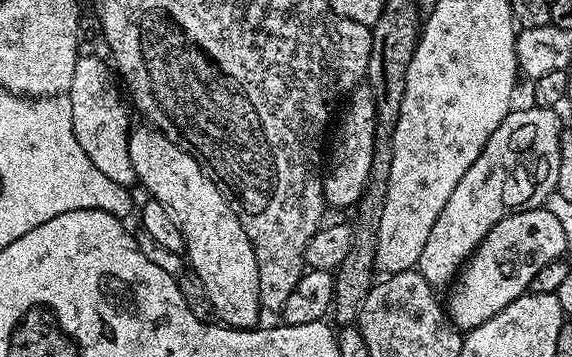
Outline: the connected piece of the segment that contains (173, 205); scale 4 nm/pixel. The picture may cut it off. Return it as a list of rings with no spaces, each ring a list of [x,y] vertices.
[[[150,125],[137,126],[130,132],[128,139],[128,157],[132,161],[138,186],[143,186],[148,196],[171,211],[173,218],[179,222],[181,233],[185,237],[186,262],[197,277],[201,277],[205,289],[209,293],[209,301],[214,318],[224,327],[250,329],[260,326],[261,308],[259,305],[259,286],[257,285],[257,261],[253,257],[253,245],[249,245],[249,237],[245,237],[245,229],[241,229],[241,221],[237,221],[237,213],[225,201],[221,189],[211,180],[200,163],[185,149],[181,149],[165,133]]]

